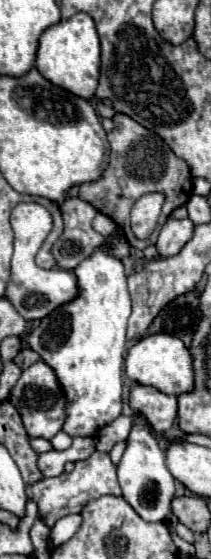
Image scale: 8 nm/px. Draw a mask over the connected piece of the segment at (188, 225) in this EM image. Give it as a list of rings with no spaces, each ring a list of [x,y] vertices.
[[[168,218],[168,222],[162,226],[160,236],[158,236],[158,252],[160,256],[174,256],[182,250],[182,246],[194,236],[194,222],[190,218]]]

